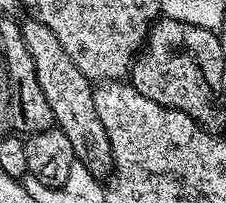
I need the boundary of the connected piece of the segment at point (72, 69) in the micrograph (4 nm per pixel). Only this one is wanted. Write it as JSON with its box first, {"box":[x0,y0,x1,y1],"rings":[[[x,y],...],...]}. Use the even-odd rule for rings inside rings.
{"box":[22,18,106,156],"rings":[[[39,18],[23,20],[22,30],[24,32],[25,45],[29,50],[30,57],[34,61],[34,72],[37,73],[37,83],[46,97],[46,104],[52,110],[55,126],[70,141],[70,151],[73,156],[78,154],[78,139],[88,135],[106,135],[106,129],[102,125],[102,117],[98,117],[98,109],[94,109],[94,83],[87,79],[70,61],[66,49],[62,49],[62,41],[50,33],[47,25],[40,22]]]}

